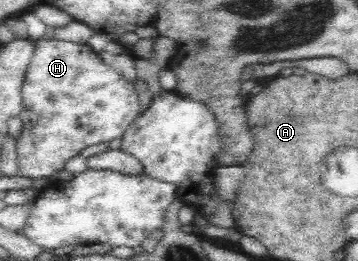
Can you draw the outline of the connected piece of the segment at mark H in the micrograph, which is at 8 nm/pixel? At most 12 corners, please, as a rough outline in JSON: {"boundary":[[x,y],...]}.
{"boundary":[[38,39],[17,174],[51,178],[140,115],[89,45]]}

